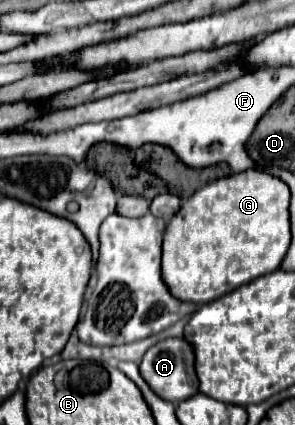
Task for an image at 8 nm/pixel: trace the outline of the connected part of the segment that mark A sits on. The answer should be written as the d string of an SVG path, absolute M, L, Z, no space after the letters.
M167 338L149 348L141 360L139 370L151 390L167 402L179 404L181 400L187 400L199 392L199 380L193 368L193 350L191 344L187 344L183 338Z

